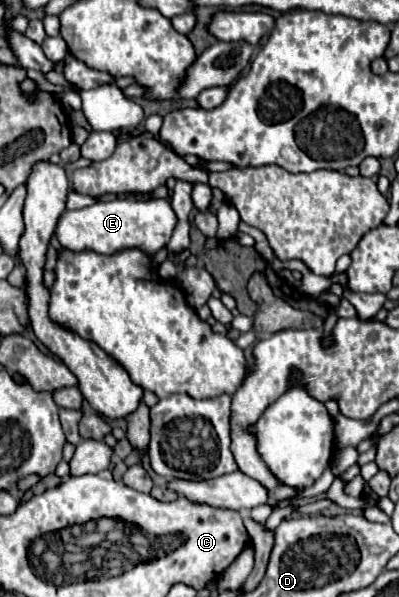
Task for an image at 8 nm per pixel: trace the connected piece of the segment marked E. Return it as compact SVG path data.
M111 199L99 201L77 211L65 211L57 225L57 239L69 251L95 251L99 255L115 255L125 249L139 249L145 255L155 255L163 249L177 225L177 215L167 199L133 201Z

